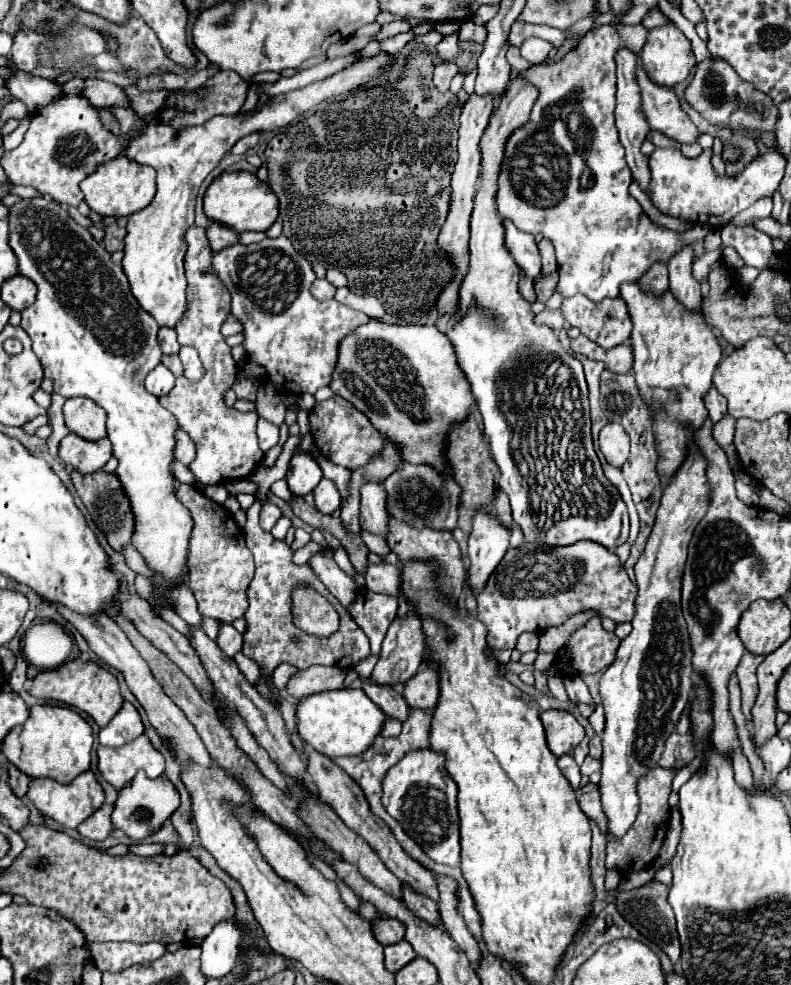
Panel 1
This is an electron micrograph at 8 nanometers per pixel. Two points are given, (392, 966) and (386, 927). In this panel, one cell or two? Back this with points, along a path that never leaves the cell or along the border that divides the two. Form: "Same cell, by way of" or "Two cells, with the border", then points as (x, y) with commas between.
Two cells, with the border (384, 947), (397, 944), (397, 942), (401, 942), (401, 940), (405, 939)

